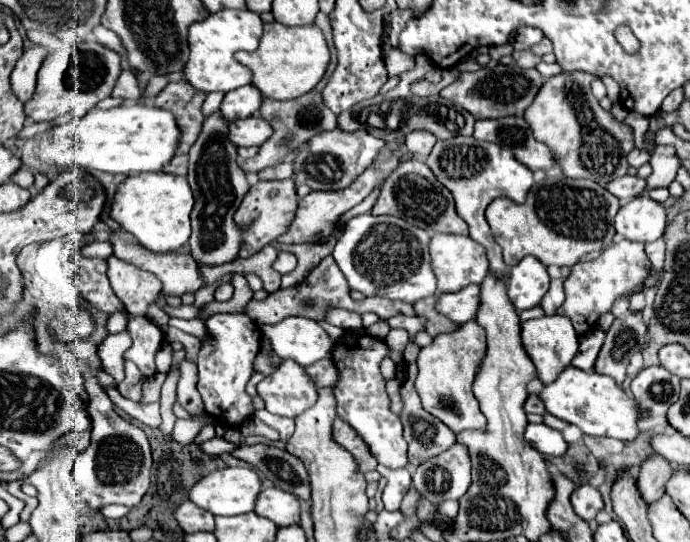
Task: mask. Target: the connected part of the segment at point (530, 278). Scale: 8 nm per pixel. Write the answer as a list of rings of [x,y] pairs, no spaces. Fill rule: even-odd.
[[[524,257],[510,269],[508,297],[518,311],[524,311],[540,303],[548,291],[548,285],[550,277],[546,273],[546,267],[536,257]]]

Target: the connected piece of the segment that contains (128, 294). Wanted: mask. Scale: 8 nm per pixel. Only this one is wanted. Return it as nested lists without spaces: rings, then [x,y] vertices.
[[[118,257],[108,259],[108,279],[114,293],[132,315],[146,315],[150,305],[158,303],[162,295],[162,283],[152,273],[136,269]]]

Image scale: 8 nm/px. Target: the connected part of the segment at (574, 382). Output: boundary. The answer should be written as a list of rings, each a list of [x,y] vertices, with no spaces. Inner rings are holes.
[[[566,367],[556,381],[542,387],[538,393],[546,413],[576,425],[584,435],[614,437],[620,441],[630,441],[638,435],[636,421],[640,419],[638,405],[630,399],[610,377],[598,375],[596,371],[582,371],[576,367]]]

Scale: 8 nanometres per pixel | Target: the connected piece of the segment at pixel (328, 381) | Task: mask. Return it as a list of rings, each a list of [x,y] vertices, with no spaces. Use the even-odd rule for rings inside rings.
[[[332,359],[316,361],[314,365],[308,365],[304,369],[306,369],[306,373],[310,373],[310,377],[314,377],[314,383],[318,387],[332,387],[334,381],[338,379],[338,373],[336,373],[336,367],[334,367]]]

